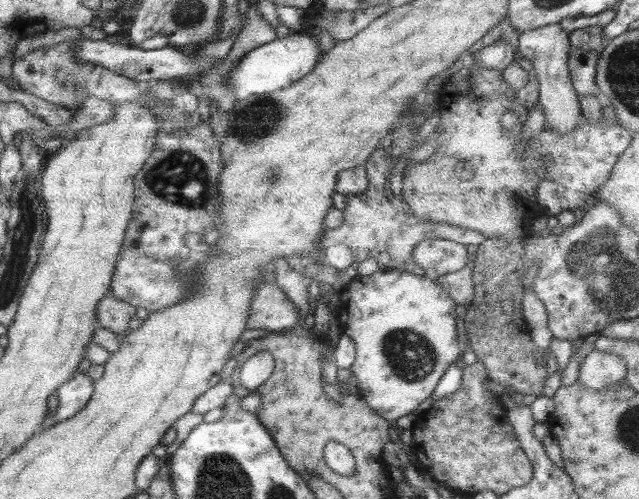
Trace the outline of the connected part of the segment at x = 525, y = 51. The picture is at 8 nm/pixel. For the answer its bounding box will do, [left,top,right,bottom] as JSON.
[510,24,580,135]

